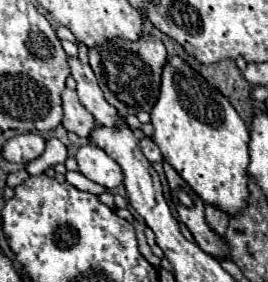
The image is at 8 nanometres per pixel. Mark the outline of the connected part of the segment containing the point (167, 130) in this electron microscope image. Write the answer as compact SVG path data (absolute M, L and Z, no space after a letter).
M177 55L169 57L169 61L163 69L161 95L151 111L151 123L155 127L153 141L161 149L163 159L191 185L191 189L205 203L225 211L231 217L233 217L233 213L241 213L241 209L245 209L245 197L249 197L249 189L247 189L249 129L247 129L245 121L237 115L233 105Z

